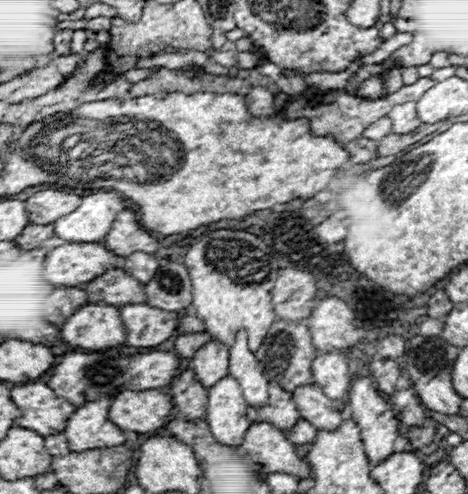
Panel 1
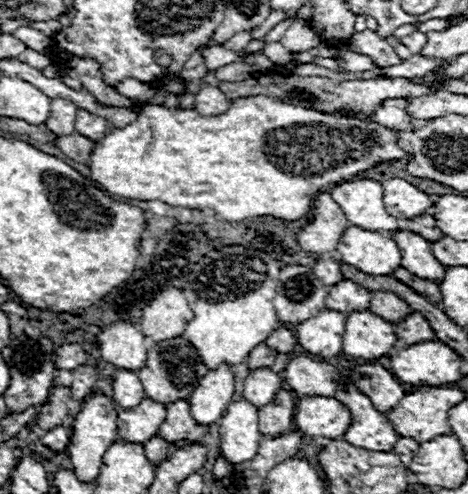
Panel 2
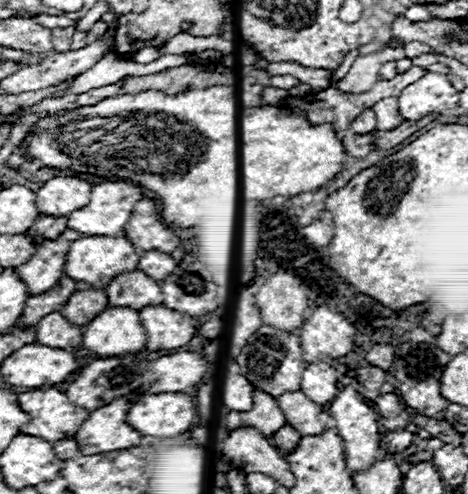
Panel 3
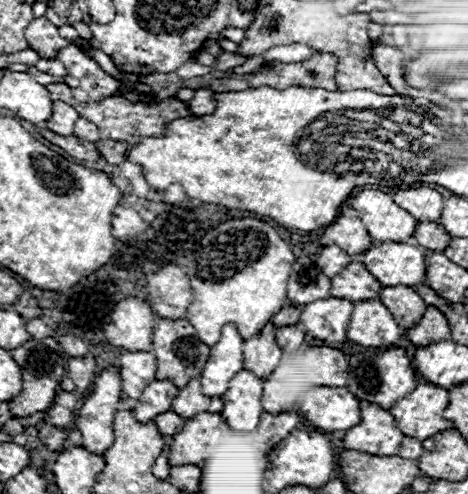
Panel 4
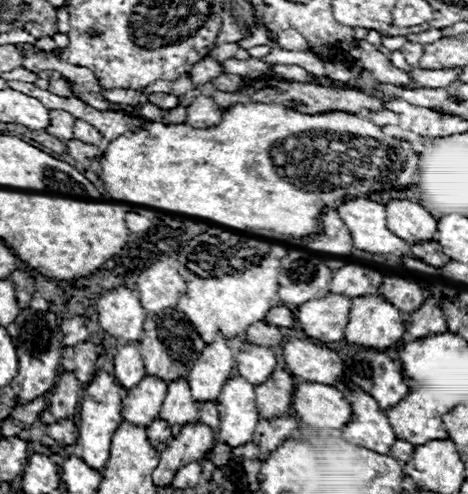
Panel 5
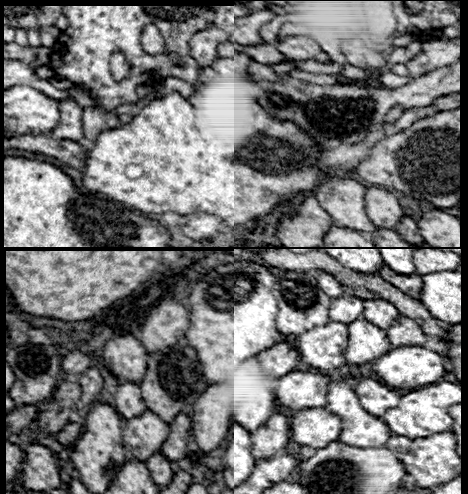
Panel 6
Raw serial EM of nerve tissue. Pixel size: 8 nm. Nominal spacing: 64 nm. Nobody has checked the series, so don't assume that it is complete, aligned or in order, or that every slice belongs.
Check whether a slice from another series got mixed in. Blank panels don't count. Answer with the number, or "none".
none

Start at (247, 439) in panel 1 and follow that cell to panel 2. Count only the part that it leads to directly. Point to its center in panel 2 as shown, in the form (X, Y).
(189, 459)

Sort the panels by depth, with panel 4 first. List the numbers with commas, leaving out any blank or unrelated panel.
4, 1, 3, 5, 2, 6

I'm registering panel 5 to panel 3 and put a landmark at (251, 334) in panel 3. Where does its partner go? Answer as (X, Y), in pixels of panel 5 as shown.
(190, 313)

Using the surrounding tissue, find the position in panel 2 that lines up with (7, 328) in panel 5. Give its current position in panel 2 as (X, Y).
(3, 351)

